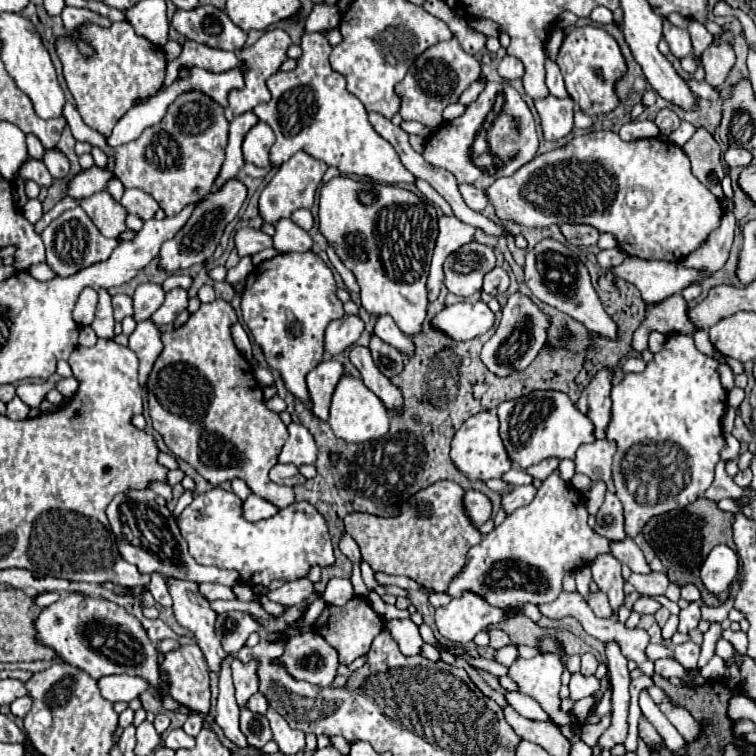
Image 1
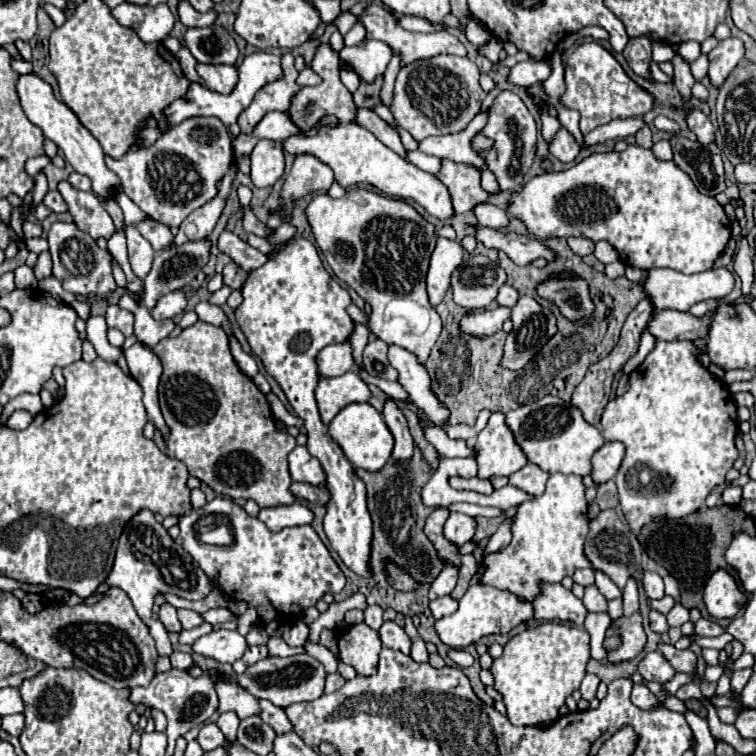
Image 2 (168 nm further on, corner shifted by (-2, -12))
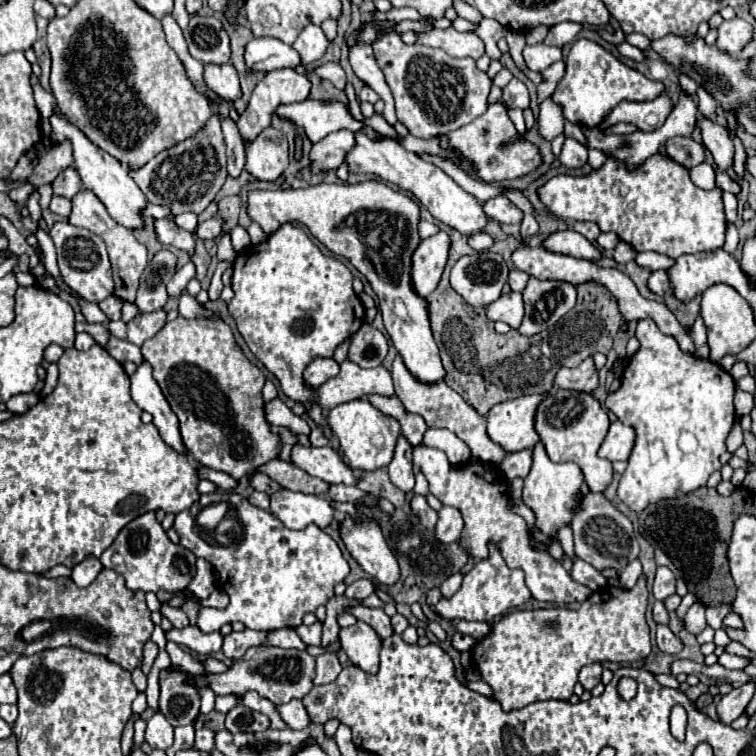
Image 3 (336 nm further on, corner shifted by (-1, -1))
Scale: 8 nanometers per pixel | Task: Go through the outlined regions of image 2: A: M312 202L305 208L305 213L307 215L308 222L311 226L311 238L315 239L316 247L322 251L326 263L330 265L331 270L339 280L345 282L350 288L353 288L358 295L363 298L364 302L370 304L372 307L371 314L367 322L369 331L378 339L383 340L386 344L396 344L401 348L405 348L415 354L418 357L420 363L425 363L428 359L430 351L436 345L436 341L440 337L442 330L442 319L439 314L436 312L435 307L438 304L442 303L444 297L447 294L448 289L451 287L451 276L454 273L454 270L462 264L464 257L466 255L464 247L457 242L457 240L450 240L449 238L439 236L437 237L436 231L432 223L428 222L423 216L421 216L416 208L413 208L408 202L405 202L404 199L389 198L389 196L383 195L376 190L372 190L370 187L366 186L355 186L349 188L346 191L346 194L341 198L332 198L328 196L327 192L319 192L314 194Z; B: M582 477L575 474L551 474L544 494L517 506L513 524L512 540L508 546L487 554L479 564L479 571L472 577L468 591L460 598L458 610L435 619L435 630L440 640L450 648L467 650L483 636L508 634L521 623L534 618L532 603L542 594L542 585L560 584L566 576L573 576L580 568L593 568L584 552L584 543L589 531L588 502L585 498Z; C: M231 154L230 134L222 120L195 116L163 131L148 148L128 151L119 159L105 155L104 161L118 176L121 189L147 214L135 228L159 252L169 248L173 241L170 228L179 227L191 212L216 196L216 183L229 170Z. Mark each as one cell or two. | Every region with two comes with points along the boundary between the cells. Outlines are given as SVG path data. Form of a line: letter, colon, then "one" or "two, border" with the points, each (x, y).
A: two, border (437, 237), (429, 257), (429, 266), (425, 278), (426, 295), (428, 301), (434, 307)
B: two, border (480, 570), (479, 580), (482, 583), (506, 590), (520, 600), (531, 603)
C: two, border (146, 215), (160, 221), (169, 228)

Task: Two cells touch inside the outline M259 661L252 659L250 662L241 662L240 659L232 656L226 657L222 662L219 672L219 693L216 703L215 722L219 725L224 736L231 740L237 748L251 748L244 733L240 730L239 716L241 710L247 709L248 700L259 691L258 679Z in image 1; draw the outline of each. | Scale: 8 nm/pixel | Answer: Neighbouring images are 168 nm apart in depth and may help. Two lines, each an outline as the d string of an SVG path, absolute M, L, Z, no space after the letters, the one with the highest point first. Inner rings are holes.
M228 656L222 662L219 672L219 693L216 703L215 722L219 725L224 736L231 740L237 748L251 748L244 733L240 730L239 716L241 708L238 707L235 697L235 686L231 671L233 657Z
M233 657L231 671L235 686L236 703L241 710L247 709L248 700L259 691L258 679L259 661L252 659L250 662L241 662Z

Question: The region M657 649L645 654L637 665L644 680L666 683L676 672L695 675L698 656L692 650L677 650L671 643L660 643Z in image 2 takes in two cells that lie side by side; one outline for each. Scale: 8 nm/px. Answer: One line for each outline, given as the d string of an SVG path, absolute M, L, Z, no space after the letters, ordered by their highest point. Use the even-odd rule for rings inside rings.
M660 643L657 649L666 658L667 663L670 663L671 668L674 668L675 673L695 675L698 656L692 650L677 650L671 643Z
M658 650L645 654L637 666L638 673L644 680L666 683L675 676L674 668L671 668L670 663L667 663L666 658Z

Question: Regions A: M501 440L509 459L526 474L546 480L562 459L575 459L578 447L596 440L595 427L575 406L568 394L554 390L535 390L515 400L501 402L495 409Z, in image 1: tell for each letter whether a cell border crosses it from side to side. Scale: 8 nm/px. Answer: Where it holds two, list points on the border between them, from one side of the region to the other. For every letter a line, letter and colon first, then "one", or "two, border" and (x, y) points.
A: two, border (560, 461), (556, 457), (547, 457), (523, 469)

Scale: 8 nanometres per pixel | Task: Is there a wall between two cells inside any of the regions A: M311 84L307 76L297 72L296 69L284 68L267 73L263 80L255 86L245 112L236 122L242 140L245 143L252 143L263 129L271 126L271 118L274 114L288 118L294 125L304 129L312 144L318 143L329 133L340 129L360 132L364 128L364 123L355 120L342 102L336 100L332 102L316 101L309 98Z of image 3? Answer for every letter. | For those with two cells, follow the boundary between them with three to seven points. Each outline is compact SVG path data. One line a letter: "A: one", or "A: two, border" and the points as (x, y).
A: two, border (308, 98), (298, 102), (281, 104), (275, 110), (276, 113)

